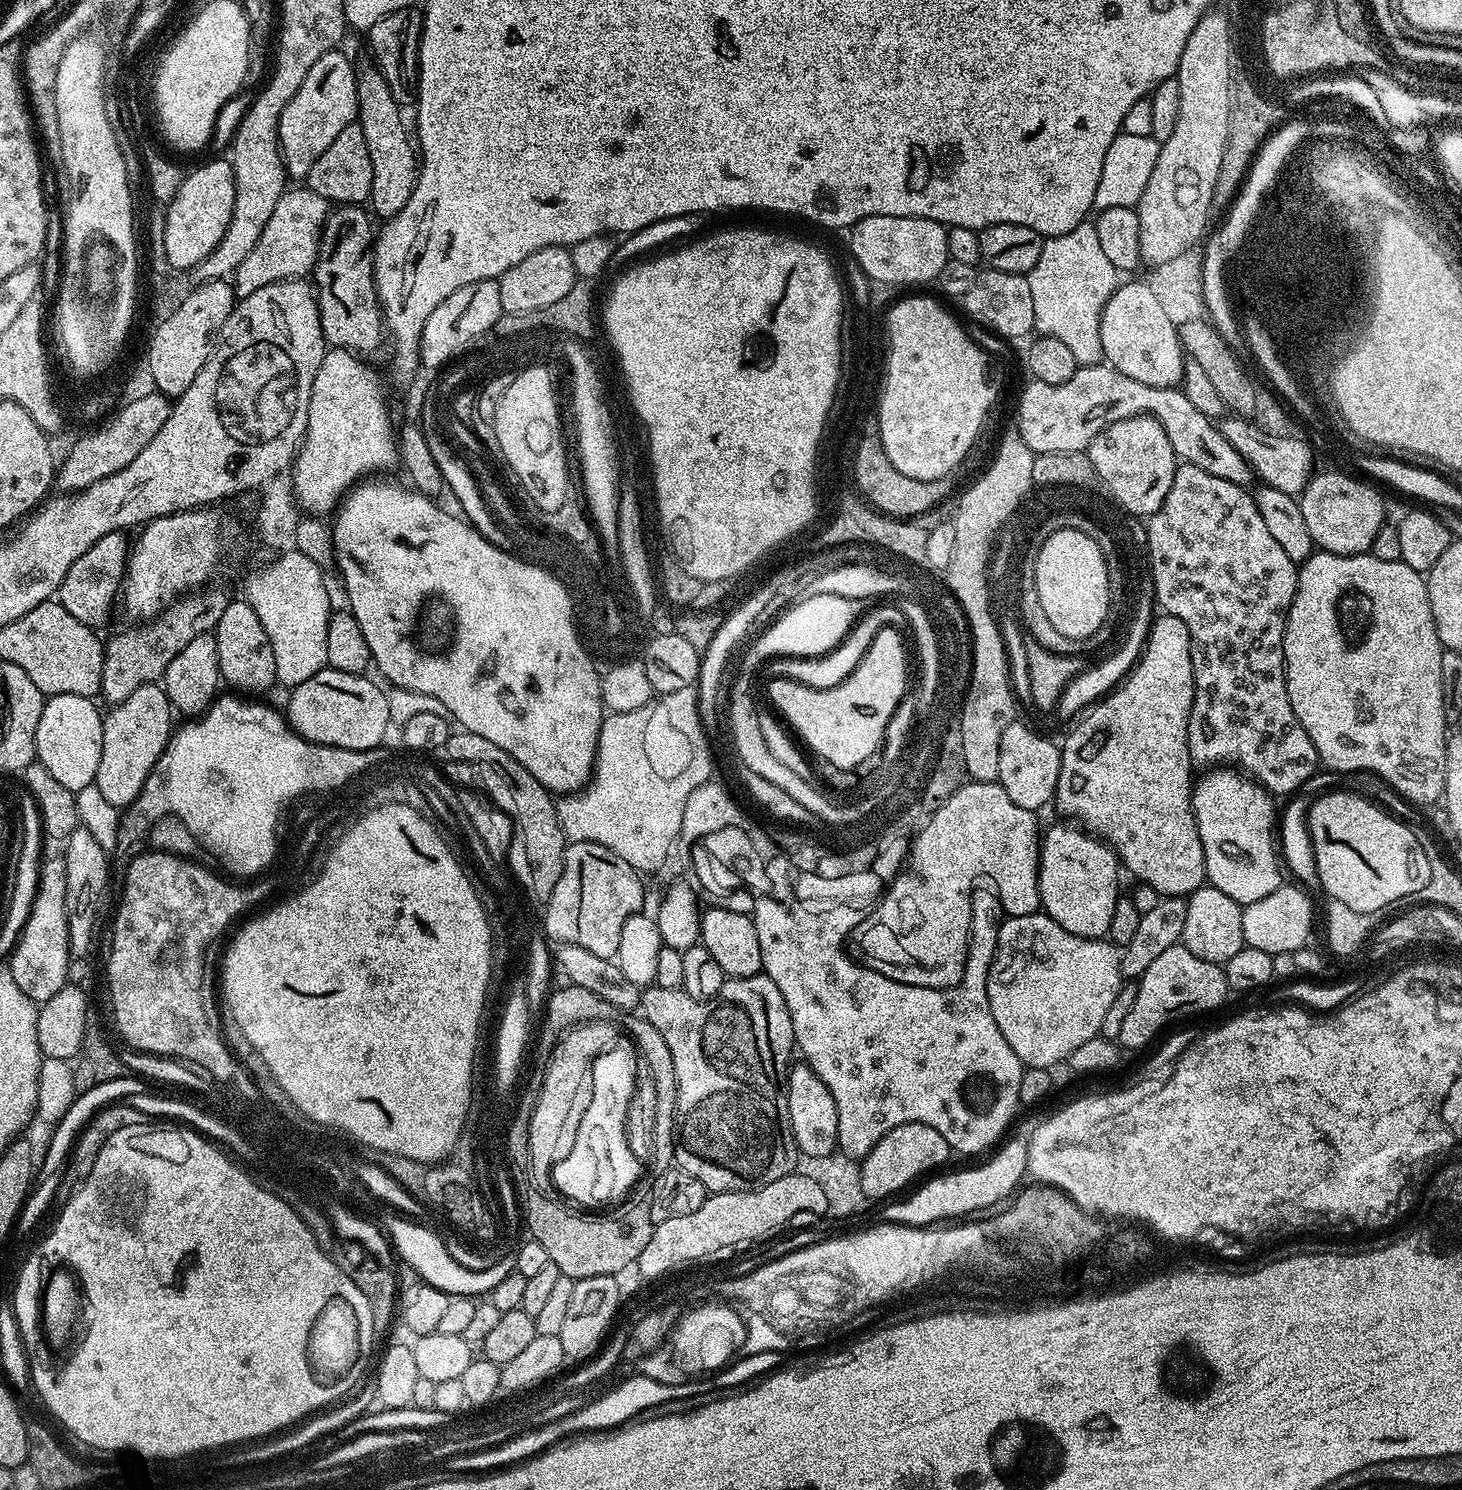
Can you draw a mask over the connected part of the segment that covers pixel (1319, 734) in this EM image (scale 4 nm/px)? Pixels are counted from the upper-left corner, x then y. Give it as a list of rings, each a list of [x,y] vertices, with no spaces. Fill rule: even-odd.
[[[1323,550],[1313,551],[1309,560],[1299,565],[1296,573],[1296,593],[1288,611],[1288,621],[1284,627],[1284,673],[1286,674],[1286,694],[1290,694],[1290,706],[1302,722],[1302,730],[1310,734],[1314,750],[1320,764],[1329,764],[1336,772],[1360,772],[1365,768],[1376,776],[1381,776],[1396,792],[1401,792],[1416,804],[1432,806],[1444,795],[1446,786],[1446,733],[1444,734],[1444,687],[1442,686],[1442,654],[1445,647],[1440,643],[1438,630],[1434,626],[1434,614],[1430,610],[1428,581],[1421,573],[1406,566],[1403,560],[1382,562],[1370,554],[1343,556]]]

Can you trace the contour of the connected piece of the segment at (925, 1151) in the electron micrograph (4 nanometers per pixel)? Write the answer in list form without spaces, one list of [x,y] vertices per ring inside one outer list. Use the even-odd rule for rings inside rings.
[[[925,1124],[894,1126],[894,1130],[883,1136],[874,1146],[874,1150],[870,1150],[870,1154],[866,1154],[863,1160],[859,1161],[864,1192],[872,1202],[882,1199],[883,1196],[895,1197],[909,1187],[907,1184],[911,1180],[919,1181],[925,1174],[943,1169],[948,1156],[950,1157],[948,1143],[946,1138],[942,1138],[942,1134],[938,1134],[938,1130]],[[923,1172],[928,1173],[923,1174]]]

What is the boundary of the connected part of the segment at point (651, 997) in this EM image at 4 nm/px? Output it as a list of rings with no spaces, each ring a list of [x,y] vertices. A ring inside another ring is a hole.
[[[763,974],[751,976],[750,978],[731,978],[725,979],[722,990],[718,990],[716,995],[718,998],[724,998],[720,1006],[716,1006],[714,1014],[714,1036],[706,1036],[706,1038],[714,1038],[714,1058],[710,1058],[708,1062],[708,1054],[706,1054],[706,1046],[702,1046],[702,1028],[706,1022],[706,1008],[702,1005],[692,1006],[688,1004],[684,1008],[684,1000],[686,993],[683,988],[658,988],[649,986],[640,993],[639,1011],[644,1019],[654,1022],[654,1027],[662,1033],[662,1038],[666,1038],[666,1046],[670,1049],[670,1055],[674,1058],[674,1078],[676,1079],[676,1122],[678,1125],[678,1141],[674,1146],[674,1164],[675,1167],[686,1170],[686,1174],[691,1174],[693,1178],[698,1178],[698,1182],[702,1182],[702,1186],[708,1188],[709,1193],[717,1192],[752,1192],[756,1188],[766,1186],[770,1182],[778,1182],[778,1178],[786,1178],[793,1175],[797,1171],[798,1161],[801,1159],[802,1153],[796,1147],[794,1142],[794,1134],[790,1126],[790,1114],[788,1113],[788,1069],[794,1063],[794,1026],[790,1022],[790,1010],[786,1010],[786,998],[782,998],[782,994],[778,991],[778,986],[774,986],[774,982],[769,976]]]

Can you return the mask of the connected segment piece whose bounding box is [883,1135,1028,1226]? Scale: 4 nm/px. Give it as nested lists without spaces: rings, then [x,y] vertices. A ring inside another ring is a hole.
[[[1023,1135],[1016,1136],[1001,1152],[995,1152],[987,1157],[989,1160],[985,1164],[980,1164],[977,1168],[964,1168],[961,1172],[945,1171],[928,1178],[933,1180],[925,1179],[917,1192],[909,1191],[903,1198],[893,1199],[889,1203],[893,1204],[885,1210],[883,1219],[893,1224],[932,1226],[937,1222],[951,1221],[951,1216],[964,1218],[969,1214],[980,1214],[985,1211],[983,1208],[988,1208],[999,1200],[1007,1201],[1017,1191],[1016,1183],[1025,1179],[1028,1170],[1028,1141]]]

